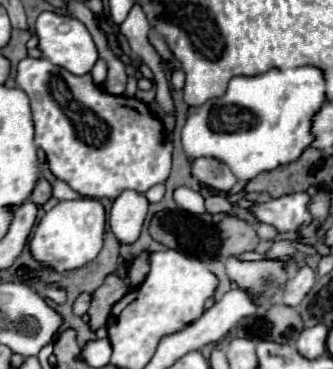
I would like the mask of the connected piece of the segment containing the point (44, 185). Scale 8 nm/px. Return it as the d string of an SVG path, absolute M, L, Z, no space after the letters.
M40 178L40 180L38 180L38 186L34 188L34 194L30 196L30 200L32 200L36 206L42 206L42 204L46 204L50 198L52 198L52 186L50 186L48 180Z

